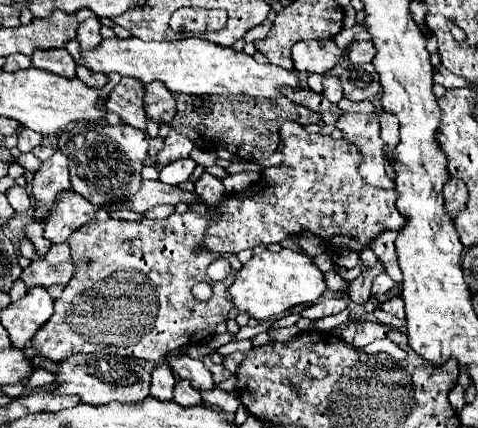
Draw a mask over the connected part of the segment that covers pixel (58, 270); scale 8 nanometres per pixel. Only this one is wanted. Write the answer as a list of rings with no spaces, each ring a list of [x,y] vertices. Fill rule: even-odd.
[[[37,259],[37,261],[31,261],[31,265],[21,271],[19,279],[25,283],[27,289],[31,289],[31,287],[47,289],[49,285],[55,285],[55,283],[67,285],[71,275],[73,275],[73,261],[49,265],[45,259]]]

